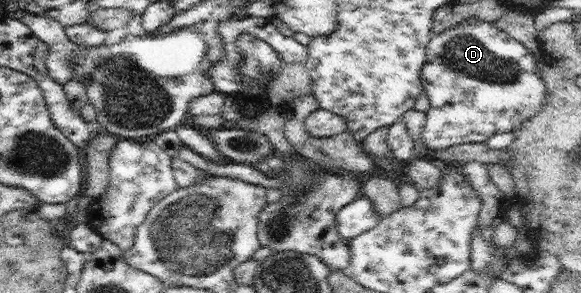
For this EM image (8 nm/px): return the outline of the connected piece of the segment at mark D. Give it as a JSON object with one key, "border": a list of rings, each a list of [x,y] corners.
{"border":[[[473,17],[442,33],[433,34],[428,42],[427,62],[420,75],[423,92],[431,103],[426,109],[425,128],[419,139],[423,152],[456,144],[484,143],[494,134],[512,132],[530,119],[545,104],[546,87],[537,67],[536,56],[493,22]]]}

